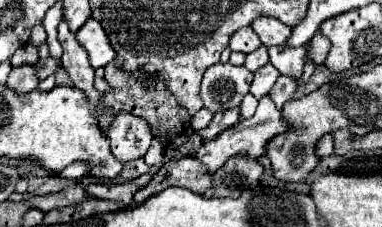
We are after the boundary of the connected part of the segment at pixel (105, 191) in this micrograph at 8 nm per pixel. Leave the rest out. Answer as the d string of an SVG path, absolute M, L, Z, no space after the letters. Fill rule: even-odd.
M143 174L125 184L91 184L91 186L87 186L87 194L91 198L103 198L103 200L121 202L123 206L131 206L135 192L145 188L151 178L153 178L151 174Z

